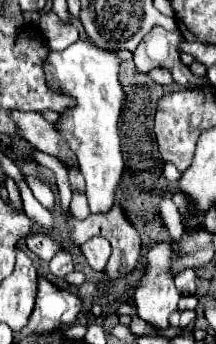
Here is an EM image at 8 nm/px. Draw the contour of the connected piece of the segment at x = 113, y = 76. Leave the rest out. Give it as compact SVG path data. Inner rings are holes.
M78 40L62 52L52 50L48 54L48 58L44 60L44 74L46 74L48 86L74 100L72 108L60 112L56 130L66 138L70 148L76 152L80 170L86 178L86 198L88 198L92 214L108 214L112 210L116 188L124 176L124 158L122 158L122 150L120 150L120 128L118 128L118 122L122 116L122 104L124 104L124 96L126 96L122 82L120 82L122 60L124 60L122 50L102 50L102 48L94 46L90 40Z

